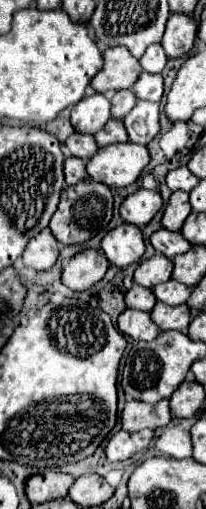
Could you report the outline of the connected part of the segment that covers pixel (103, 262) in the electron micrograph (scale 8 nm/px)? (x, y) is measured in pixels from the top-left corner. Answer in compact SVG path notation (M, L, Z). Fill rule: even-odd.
M84 249L76 253L62 271L62 283L74 291L84 291L98 283L108 269L108 259L100 249Z

